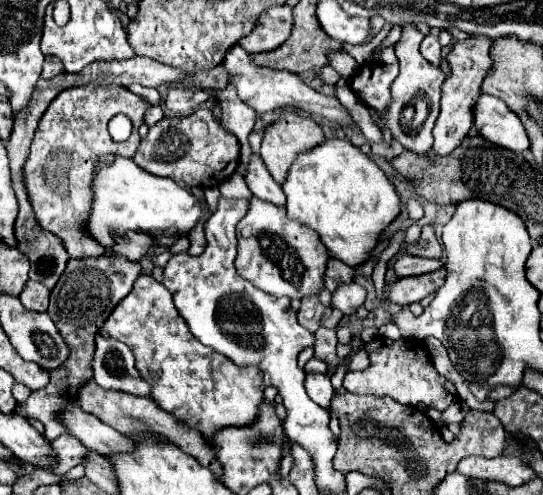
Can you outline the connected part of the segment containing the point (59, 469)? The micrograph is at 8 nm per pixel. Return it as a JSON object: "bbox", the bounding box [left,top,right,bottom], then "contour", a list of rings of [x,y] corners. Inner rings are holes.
{"bbox":[52,432,86,476],"contour":[[[64,432],[52,442],[52,450],[56,454],[56,466],[52,466],[52,472],[60,476],[66,474],[70,468],[82,464],[82,460],[86,458],[84,444],[80,444],[80,440],[76,440],[68,432]]]}

